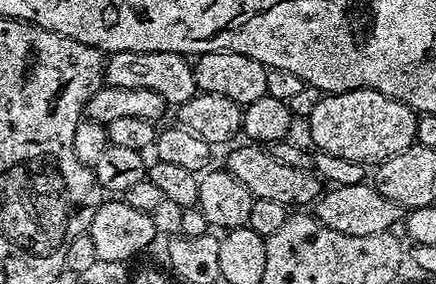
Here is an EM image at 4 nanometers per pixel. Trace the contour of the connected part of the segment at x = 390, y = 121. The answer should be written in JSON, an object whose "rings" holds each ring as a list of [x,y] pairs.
{"rings":[[[347,89],[345,93],[321,96],[318,107],[306,119],[308,133],[317,150],[339,159],[375,167],[390,159],[416,140],[417,114],[410,106],[390,99],[373,89]]]}

